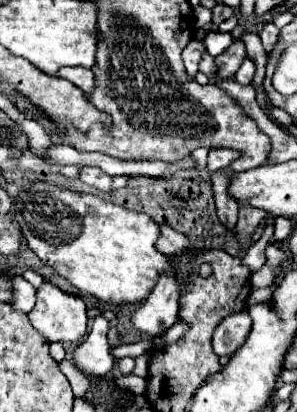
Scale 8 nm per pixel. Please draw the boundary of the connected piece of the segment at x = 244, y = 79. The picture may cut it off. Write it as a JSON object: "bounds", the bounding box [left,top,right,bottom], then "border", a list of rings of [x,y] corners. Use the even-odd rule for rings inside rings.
{"bounds":[235,59,255,85],"border":[[[245,59],[243,65],[239,67],[239,71],[235,73],[235,79],[237,79],[241,85],[251,85],[253,75],[255,75],[255,63],[253,63],[251,59]]]}

